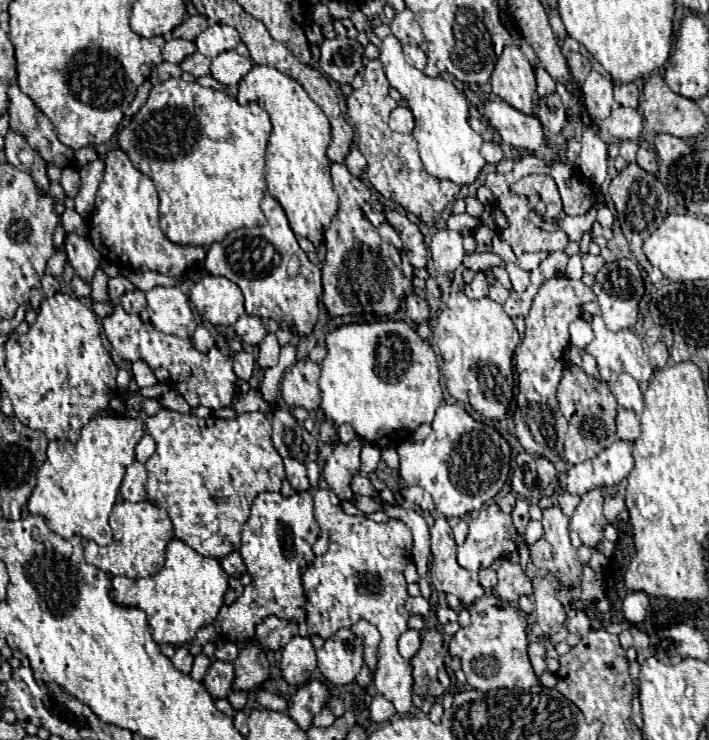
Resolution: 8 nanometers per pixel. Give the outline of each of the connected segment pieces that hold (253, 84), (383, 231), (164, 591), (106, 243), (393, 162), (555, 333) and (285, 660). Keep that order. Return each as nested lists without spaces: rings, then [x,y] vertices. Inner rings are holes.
[[[253,65],[253,69],[239,81],[237,101],[257,101],[269,113],[273,131],[265,153],[267,191],[281,203],[295,235],[307,237],[313,245],[319,245],[339,201],[329,175],[329,159],[325,157],[331,141],[329,119],[295,79],[265,65]]]
[[[381,223],[381,225],[377,227],[377,231],[379,231],[379,235],[381,235],[381,239],[383,239],[385,243],[395,245],[397,249],[401,249],[401,239],[399,239],[397,231],[395,231],[395,229],[393,229],[389,223]]]
[[[171,539],[167,543],[167,561],[157,575],[145,579],[113,577],[111,583],[111,597],[115,603],[139,607],[147,613],[155,643],[169,643],[177,647],[181,643],[191,643],[203,625],[217,619],[217,613],[225,603],[223,595],[229,587],[229,575],[217,559],[203,557],[183,541]]]
[[[107,151],[105,173],[97,189],[95,213],[89,221],[93,247],[111,263],[129,265],[135,271],[157,271],[181,279],[189,269],[203,263],[205,249],[199,245],[177,245],[159,229],[159,197],[153,181],[133,167],[121,151]]]
[[[371,59],[365,65],[363,71],[365,85],[357,91],[353,91],[347,97],[347,115],[351,119],[351,125],[355,129],[355,141],[353,145],[363,153],[367,159],[365,175],[369,177],[371,185],[385,197],[395,203],[399,203],[403,209],[419,217],[427,227],[435,227],[435,223],[441,219],[443,209],[455,199],[459,193],[459,185],[453,181],[439,181],[431,177],[417,153],[417,141],[413,135],[401,135],[389,129],[389,113],[397,103],[389,97],[389,81],[385,77],[383,65],[379,59]],[[441,183],[441,185],[439,185]],[[441,197],[445,201],[441,201]]]
[[[567,277],[547,279],[531,305],[529,315],[525,317],[525,335],[521,345],[515,349],[515,369],[519,373],[519,393],[517,393],[517,411],[513,413],[515,435],[523,449],[529,455],[563,455],[563,441],[567,433],[567,419],[559,411],[557,387],[563,377],[565,367],[565,349],[569,345],[567,325],[581,317],[579,305],[583,301],[595,301],[595,293],[579,281]]]
[[[295,635],[285,647],[281,657],[281,673],[289,685],[307,683],[317,667],[315,647],[311,639]]]

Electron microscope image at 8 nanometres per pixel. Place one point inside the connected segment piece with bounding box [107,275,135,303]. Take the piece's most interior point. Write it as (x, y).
(118, 285)

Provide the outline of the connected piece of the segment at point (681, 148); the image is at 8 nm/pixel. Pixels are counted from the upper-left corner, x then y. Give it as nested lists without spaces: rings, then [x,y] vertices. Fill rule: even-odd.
[[[657,133],[655,135],[655,149],[657,149],[657,155],[663,163],[667,163],[669,167],[685,153],[691,153],[691,147],[679,139],[679,137],[673,137],[673,135],[667,135],[667,133]]]

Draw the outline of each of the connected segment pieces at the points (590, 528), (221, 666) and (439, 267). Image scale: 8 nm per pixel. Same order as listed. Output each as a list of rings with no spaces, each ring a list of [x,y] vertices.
[[[591,489],[585,495],[581,495],[581,503],[577,505],[575,513],[569,519],[569,529],[579,533],[581,541],[589,547],[595,547],[603,539],[603,489]]]
[[[213,661],[207,675],[205,675],[205,679],[203,679],[203,685],[205,685],[205,689],[209,691],[209,695],[213,699],[219,699],[219,697],[227,697],[231,693],[233,679],[235,679],[233,663]]]
[[[439,229],[433,235],[429,249],[431,249],[435,271],[441,275],[453,273],[457,267],[461,267],[463,257],[465,257],[461,235],[449,229]]]

